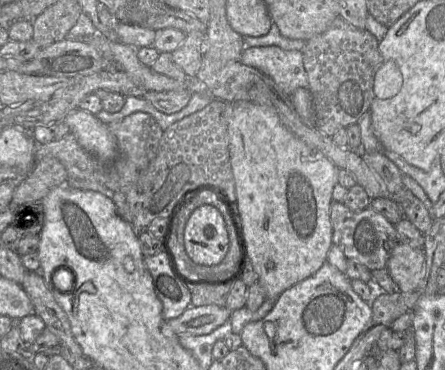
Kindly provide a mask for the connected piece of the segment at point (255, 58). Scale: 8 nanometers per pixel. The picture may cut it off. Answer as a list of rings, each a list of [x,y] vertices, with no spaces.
[[[278,46],[245,47],[240,56],[240,62],[259,70],[268,76],[275,84],[278,95],[290,97],[299,88],[308,88],[308,78],[303,65],[303,55],[298,50],[283,50]]]

